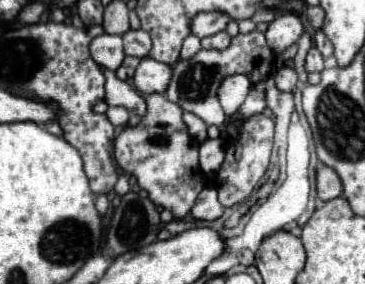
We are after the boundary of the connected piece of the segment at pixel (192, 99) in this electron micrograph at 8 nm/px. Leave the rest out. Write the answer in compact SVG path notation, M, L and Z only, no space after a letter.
M251 31L247 35L239 33L237 37L231 39L231 45L225 51L201 49L189 61L177 61L173 65L173 77L171 77L171 85L167 89L167 99L177 103L183 111L189 111L189 113L201 117L207 125L221 125L221 123L225 123L227 115L223 113L219 99L217 99L219 83L227 75L235 75L235 73L247 75L253 83L269 79L273 75L271 57L273 57L273 53L267 49L267 41L261 31Z

